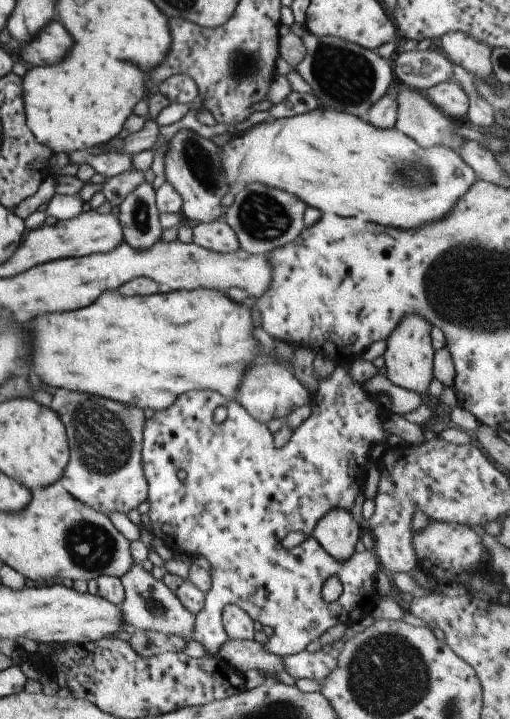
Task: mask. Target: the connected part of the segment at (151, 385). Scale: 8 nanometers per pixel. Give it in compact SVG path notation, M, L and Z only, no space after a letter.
M195 289L192 291L161 291L152 295L142 297L124 297L120 294L113 294L110 291L103 291L93 304L89 304L87 308L79 308L73 312L63 312L63 314L45 314L41 318L35 318L31 322L31 342L33 342L33 354L31 354L31 368L29 368L29 376L31 380L43 382L47 386L55 386L55 388L67 388L67 390L75 390L75 392L85 392L85 394L93 394L93 396L101 396L101 398L109 398L109 400L117 400L121 404L127 406L143 408L151 408L158 411L174 403L174 400L187 390L207 390L218 392L227 400L233 401L239 388L239 380L243 376L243 370L247 364L251 364L253 358L261 356L259 344L251 338L251 310L247 306L235 304L224 291L215 289Z

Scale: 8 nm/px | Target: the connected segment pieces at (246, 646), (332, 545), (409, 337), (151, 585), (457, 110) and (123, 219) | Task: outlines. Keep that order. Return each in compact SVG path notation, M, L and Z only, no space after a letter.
M230 640L221 646L218 655L229 666L243 673L254 668L285 686L294 684L295 679L284 669L283 656L270 653L261 643L251 640Z
M331 507L317 520L312 535L321 548L343 566L353 556L355 542L360 538L362 528L349 509Z
M420 316L403 317L387 336L382 352L386 377L398 387L415 391L418 395L427 391L428 382L432 378L432 358L435 349L430 341L430 324Z
M133 566L123 573L119 580L123 587L123 600L117 607L122 612L124 628L126 632L134 633L136 630L157 631L166 635L177 635L189 641L194 631L195 617L181 606L176 596L155 579L150 572L141 569L141 566Z
M442 82L430 86L424 91L428 101L436 106L445 117L451 119L466 116L468 109L468 96L466 92L451 82Z
M148 178L134 186L117 205L117 220L123 230L123 240L135 249L151 246L160 238L162 228L157 220L158 210L154 203L154 188Z

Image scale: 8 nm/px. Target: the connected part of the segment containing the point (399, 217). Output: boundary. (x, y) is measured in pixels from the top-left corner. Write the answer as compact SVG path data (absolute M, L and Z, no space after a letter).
M321 106L300 115L256 123L217 148L229 186L233 180L261 183L295 194L319 212L351 216L361 222L367 222L369 188L369 210L377 222L401 229L414 229L444 217L474 184L475 176L457 152L445 145L423 148L395 127L375 128L358 116Z

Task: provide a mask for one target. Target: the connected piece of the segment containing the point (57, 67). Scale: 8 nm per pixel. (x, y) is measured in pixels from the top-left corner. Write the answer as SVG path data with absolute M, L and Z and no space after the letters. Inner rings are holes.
M79 46L51 66L35 66L23 76L22 99L27 128L51 152L73 152L107 143L119 134L124 120L143 96L144 76L131 62L115 60L103 52L83 52ZM39 80L41 98L39 98Z

